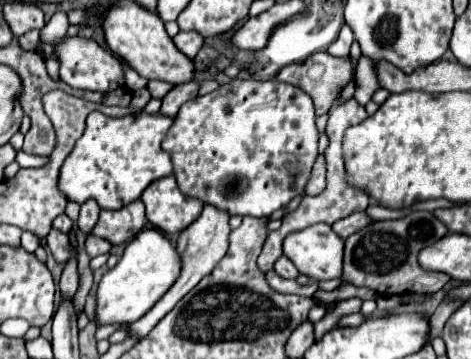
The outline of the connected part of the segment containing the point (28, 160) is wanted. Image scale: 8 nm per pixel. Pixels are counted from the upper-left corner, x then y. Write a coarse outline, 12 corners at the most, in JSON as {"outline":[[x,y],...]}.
{"outline":[[18,151],[16,161],[20,167],[40,167],[44,157]]}

